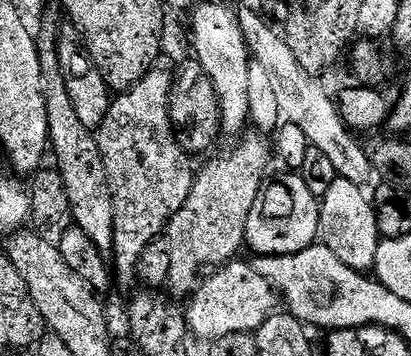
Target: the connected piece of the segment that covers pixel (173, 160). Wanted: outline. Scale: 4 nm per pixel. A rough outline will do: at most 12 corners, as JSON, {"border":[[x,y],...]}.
{"border":[[154,66],[95,132],[115,202],[111,268],[137,280],[195,179]]}

